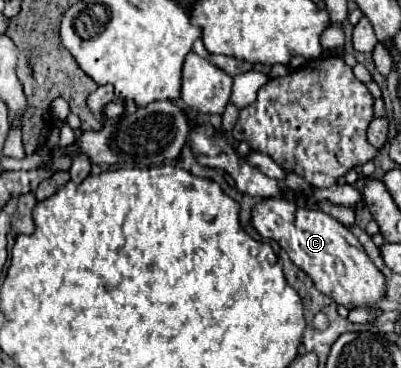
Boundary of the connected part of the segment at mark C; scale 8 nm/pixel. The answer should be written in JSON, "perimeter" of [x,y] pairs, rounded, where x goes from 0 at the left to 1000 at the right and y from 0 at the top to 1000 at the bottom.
{"perimeter":[[[656,538],[631,560],[626,609],[656,647],[691,652],[731,717],[786,766],[791,788],[825,804],[840,826],[865,837],[935,837],[960,804],[955,745],[915,701],[875,625],[830,598],[820,582],[751,565],[716,538]]]}

